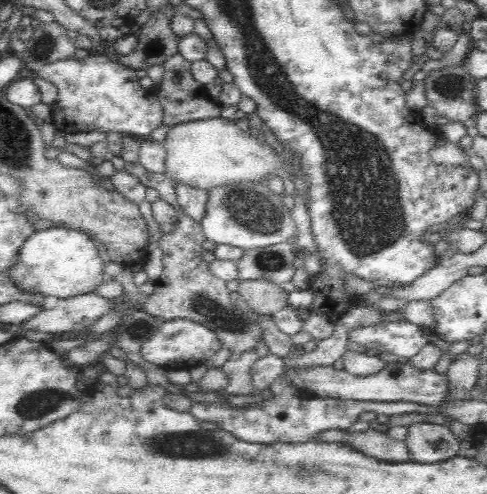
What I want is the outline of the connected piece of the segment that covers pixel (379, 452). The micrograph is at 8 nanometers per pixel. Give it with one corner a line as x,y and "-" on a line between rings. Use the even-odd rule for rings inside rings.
370,428
366,432
354,432
352,430
325,430
317,438
320,442
342,444
351,446
377,460
388,463
405,463
412,461
406,443
393,440
386,433
378,432
377,428

